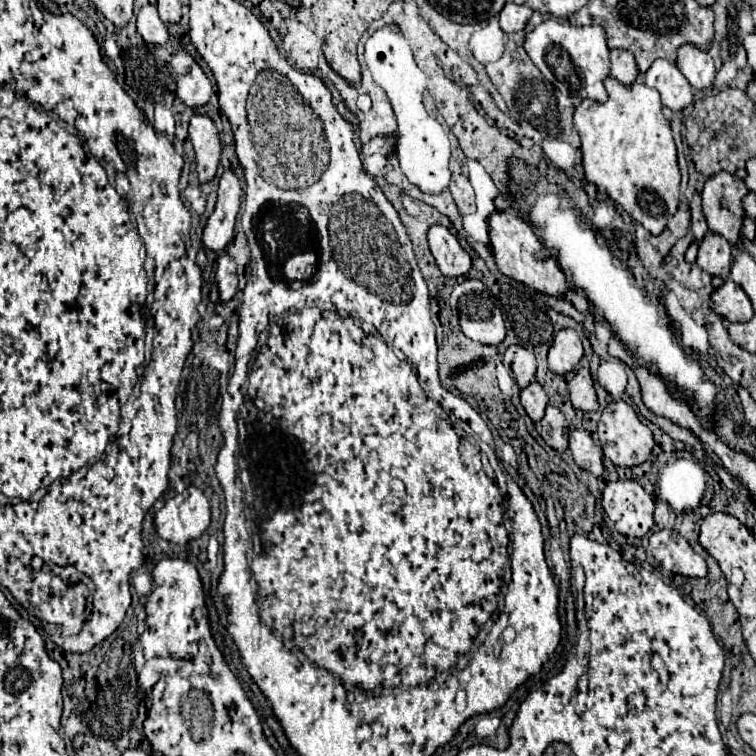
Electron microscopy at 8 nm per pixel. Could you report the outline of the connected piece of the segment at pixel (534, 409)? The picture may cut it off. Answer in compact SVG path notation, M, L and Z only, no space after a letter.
M531 381L531 385L527 385L525 389L521 389L521 405L523 405L525 413L533 421L539 421L545 415L547 395L545 395L543 387L537 381Z

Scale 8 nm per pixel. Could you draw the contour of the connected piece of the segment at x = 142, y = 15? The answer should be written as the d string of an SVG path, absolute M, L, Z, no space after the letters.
M143 5L137 15L137 31L147 43L163 45L167 41L167 25L161 21L155 5Z

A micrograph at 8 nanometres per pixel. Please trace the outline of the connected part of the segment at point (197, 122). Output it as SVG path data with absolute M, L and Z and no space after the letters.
M193 115L189 123L189 137L197 157L197 173L199 181L211 181L219 167L219 133L209 115Z

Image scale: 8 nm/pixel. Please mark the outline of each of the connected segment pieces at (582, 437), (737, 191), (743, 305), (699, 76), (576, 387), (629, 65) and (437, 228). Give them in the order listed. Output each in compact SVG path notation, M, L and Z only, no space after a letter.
M585 429L571 431L569 449L573 453L575 463L581 469L585 469L597 477L603 473L603 451L601 451L601 447L595 445L595 441L591 439L591 435Z
M731 173L715 175L707 179L703 197L703 213L711 231L723 235L729 243L737 243L741 235L741 225L745 211L741 199L747 195L741 179L735 179Z
M731 279L725 281L719 289L711 293L709 299L711 309L727 321L749 321L753 317L753 307L747 293L733 283Z
M683 45L677 51L677 67L685 75L685 79L691 83L691 87L703 91L713 85L715 81L715 65L709 53L699 51L693 45Z
M585 367L579 369L575 373L575 377L569 381L568 390L570 401L575 409L581 409L581 411L597 411L599 409L589 369L585 369Z
M611 49L611 77L621 81L623 85L631 85L637 75L639 71L635 65L635 57L627 49Z
M433 225L427 233L429 249L437 267L447 277L461 277L471 269L469 253L459 245L457 237L445 225Z

